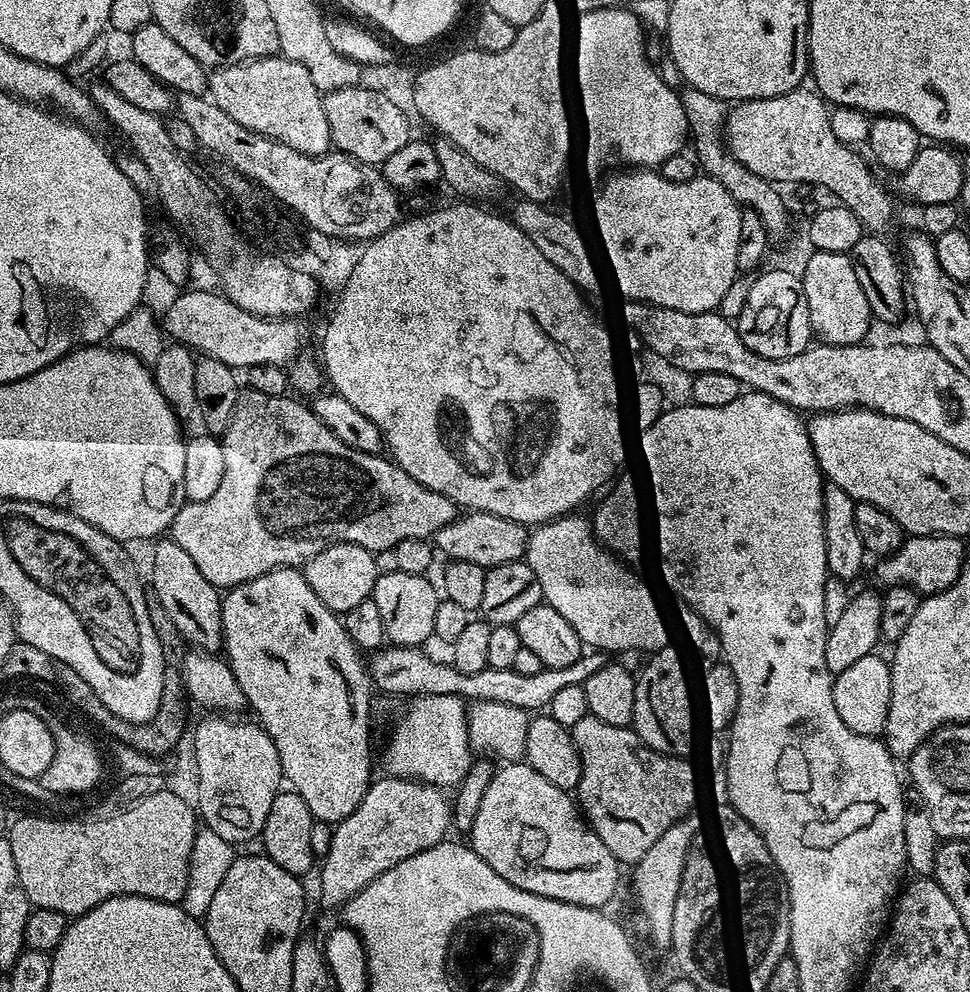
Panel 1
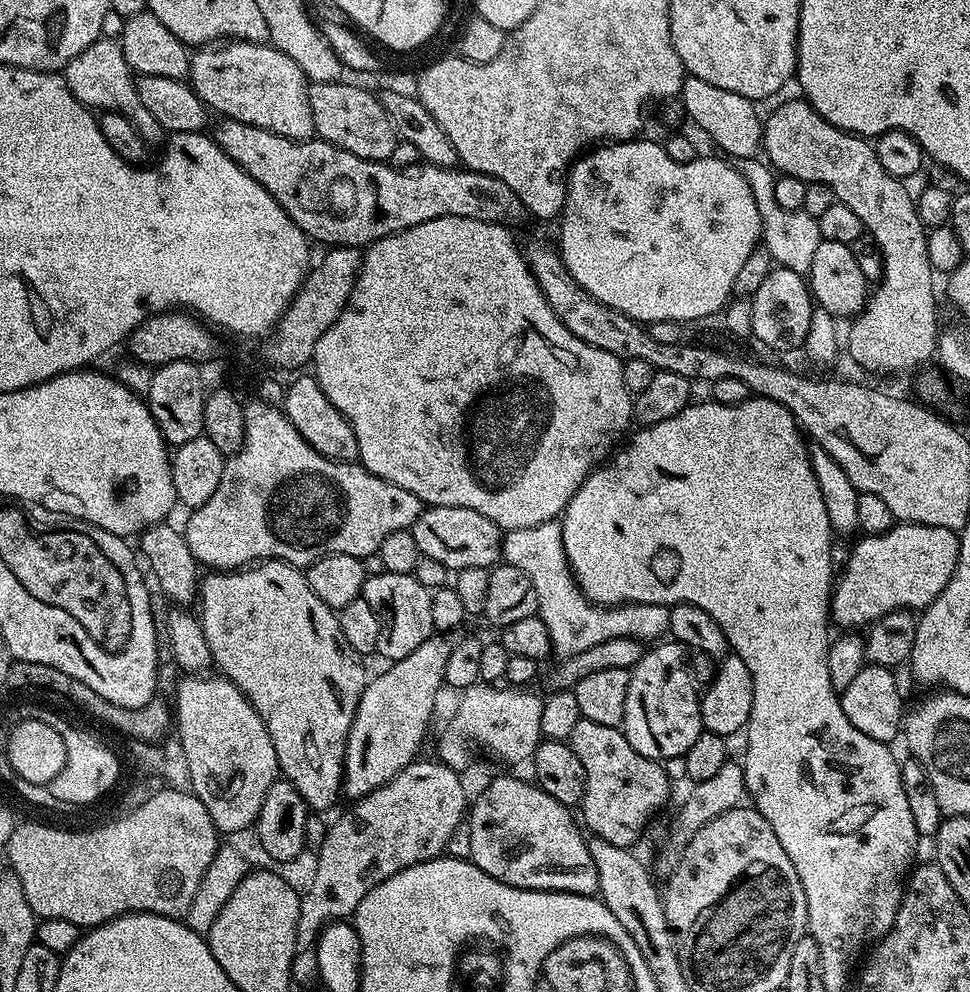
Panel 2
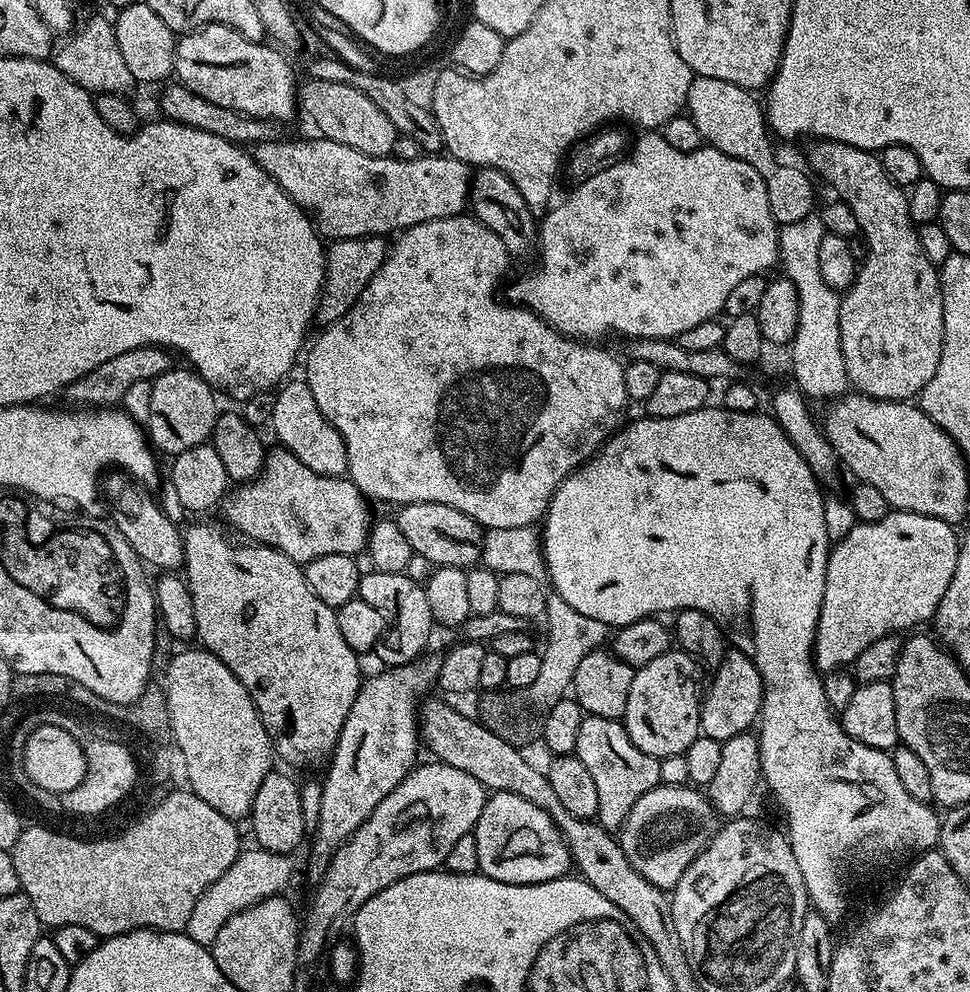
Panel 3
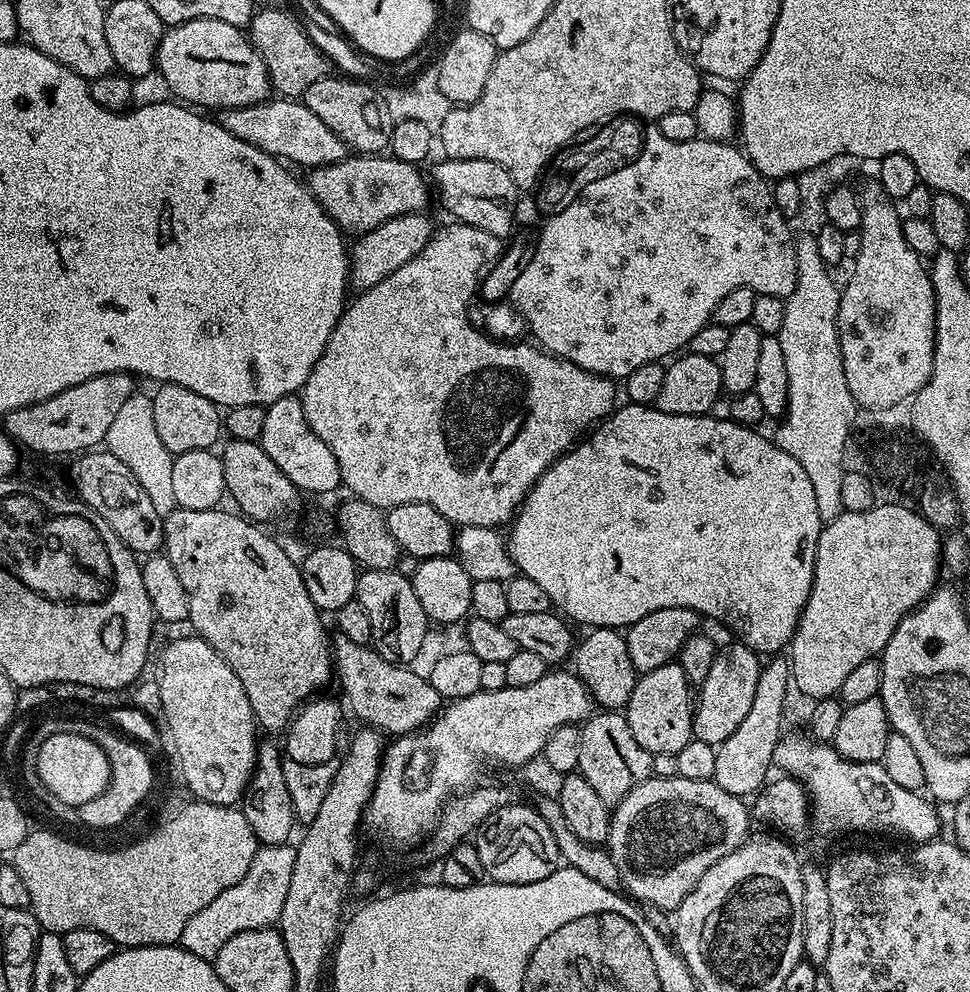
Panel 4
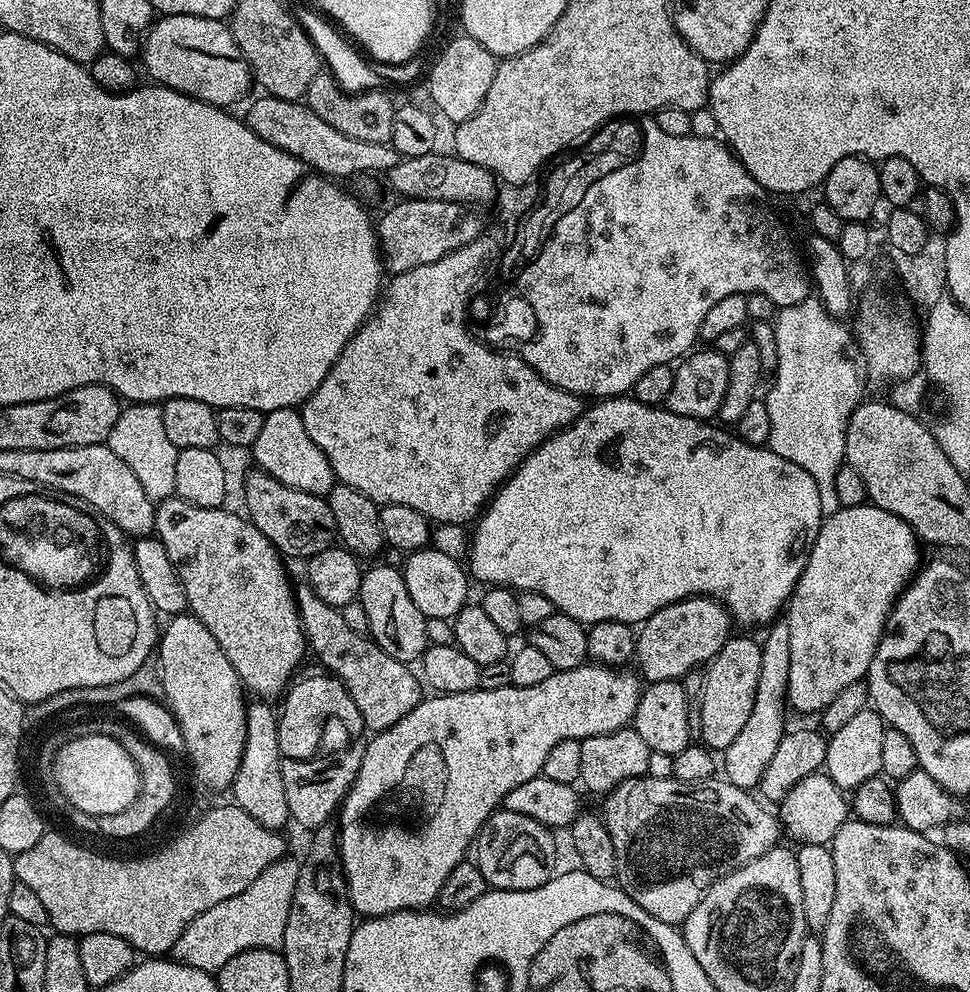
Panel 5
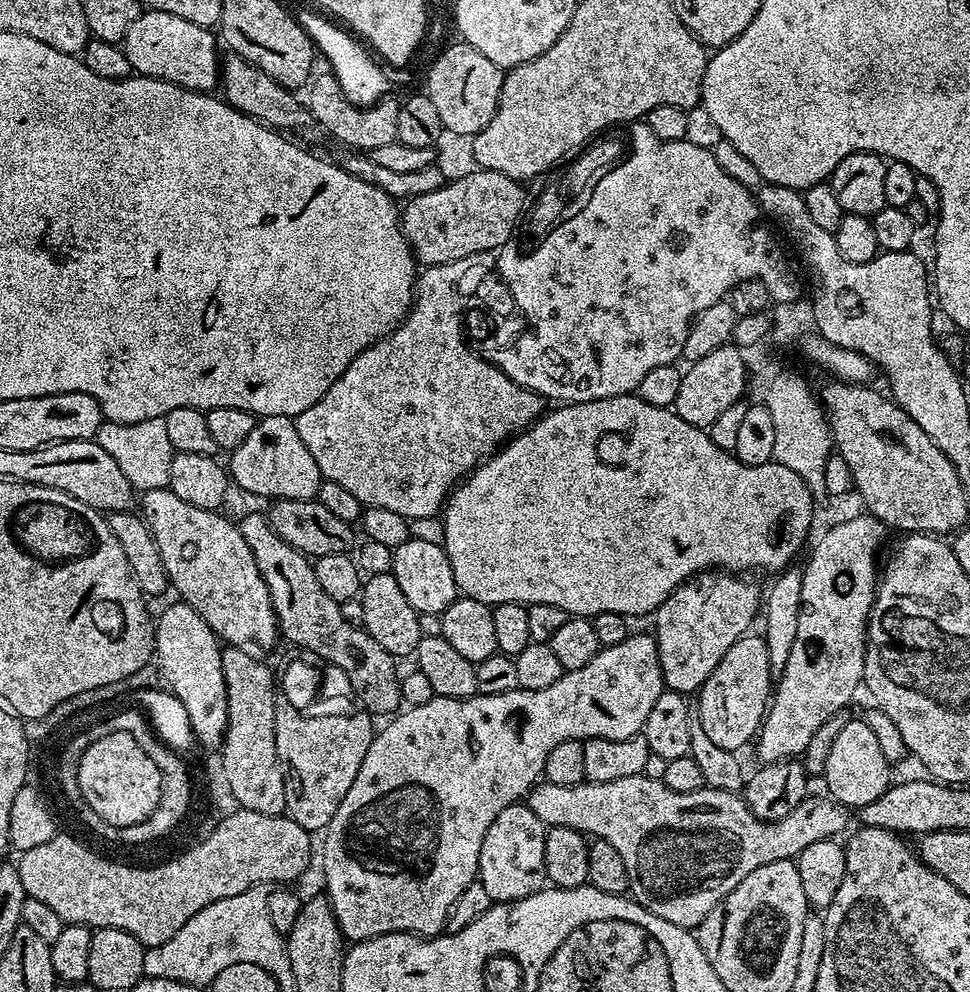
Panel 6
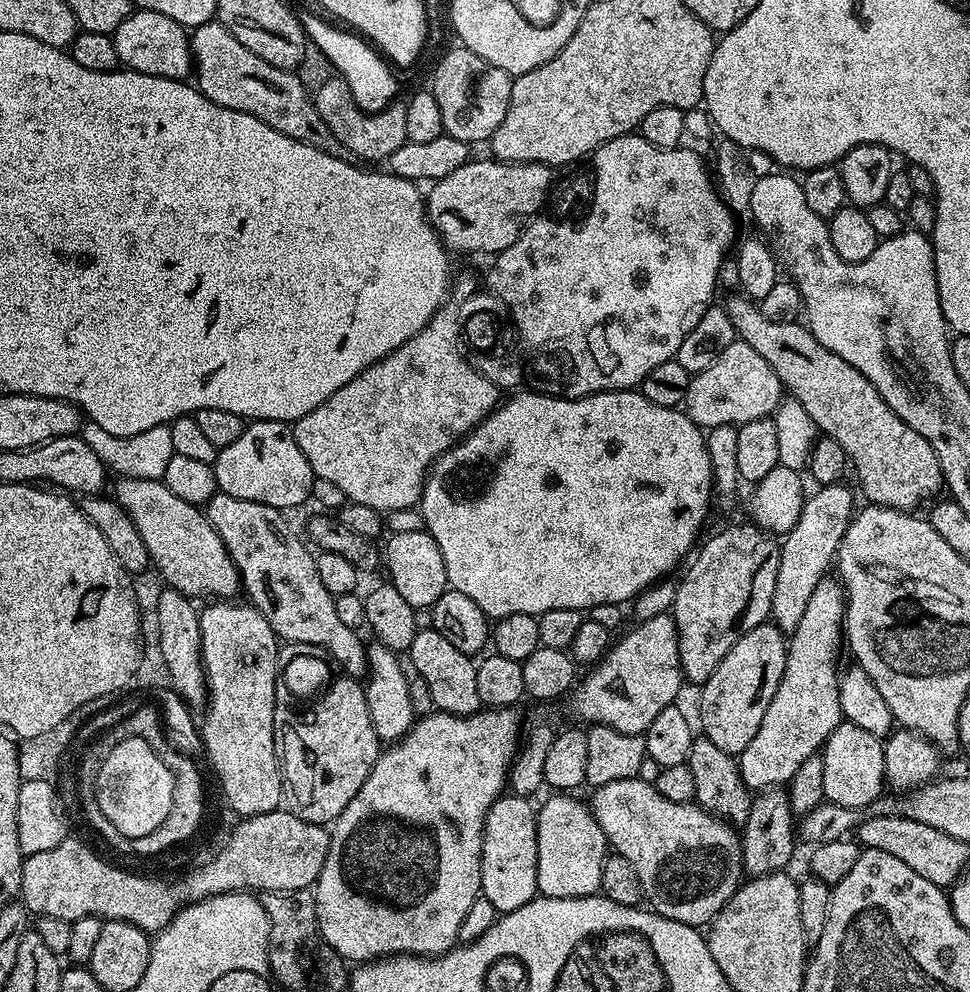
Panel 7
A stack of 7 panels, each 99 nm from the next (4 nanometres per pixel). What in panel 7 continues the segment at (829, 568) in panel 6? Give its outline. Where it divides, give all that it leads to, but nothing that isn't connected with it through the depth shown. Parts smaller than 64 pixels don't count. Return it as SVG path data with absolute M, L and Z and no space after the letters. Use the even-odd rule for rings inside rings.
M825 578L818 582L818 590L814 590L810 603L802 614L802 622L798 622L798 626L790 634L782 682L778 682L778 690L774 698L770 698L770 706L766 706L766 714L762 717L762 726L758 726L758 734L754 734L750 746L746 746L746 750L738 754L742 782L749 790L767 790L787 785L788 780L794 778L794 770L798 770L798 766L802 766L806 758L817 755L833 730L842 723L838 702L840 672L836 668L836 659L840 656L840 648L842 652L845 603L844 589L839 579Z

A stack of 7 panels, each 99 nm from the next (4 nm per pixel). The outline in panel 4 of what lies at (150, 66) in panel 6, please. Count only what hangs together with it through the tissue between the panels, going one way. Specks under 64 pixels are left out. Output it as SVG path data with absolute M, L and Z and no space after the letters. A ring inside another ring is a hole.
M191 20L185 24L171 25L160 39L160 45L156 51L156 68L158 76L160 72L165 86L176 95L173 97L177 101L188 106L199 106L201 109L223 110L250 106L269 99L270 93L273 91L266 66L253 48L251 39L241 29L230 26L230 22Z

